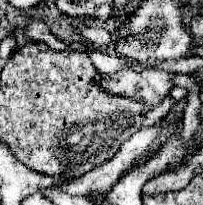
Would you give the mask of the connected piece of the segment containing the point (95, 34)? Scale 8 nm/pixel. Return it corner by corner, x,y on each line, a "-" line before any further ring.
88,24
88,26
78,26
78,32
86,38
86,40
90,40
90,42
94,42
94,44
98,44
98,46
108,46
110,42
112,42
112,36
104,30
104,28
100,28
100,26
92,26
92,24

